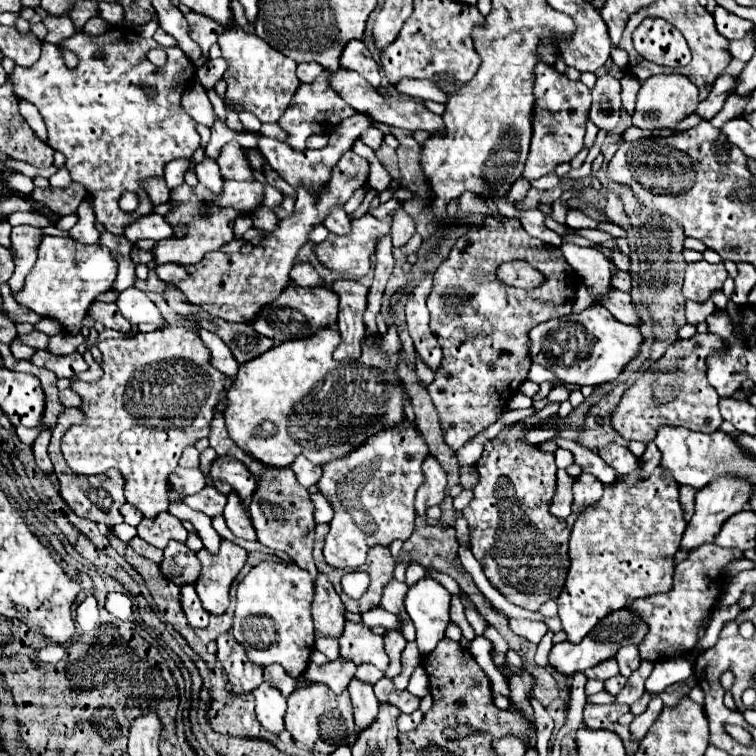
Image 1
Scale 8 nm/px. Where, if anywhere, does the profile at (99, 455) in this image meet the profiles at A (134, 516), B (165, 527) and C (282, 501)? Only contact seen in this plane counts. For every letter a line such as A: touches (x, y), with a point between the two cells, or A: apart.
A: touches (136, 508)
B: touches (155, 515)
C: touches (212, 414)

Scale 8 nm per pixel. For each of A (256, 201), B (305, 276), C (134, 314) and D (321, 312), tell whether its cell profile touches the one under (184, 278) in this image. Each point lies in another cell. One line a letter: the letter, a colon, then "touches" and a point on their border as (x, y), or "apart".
A: touches (187, 263)
B: touches (290, 271)
C: apart
D: touches (268, 303)

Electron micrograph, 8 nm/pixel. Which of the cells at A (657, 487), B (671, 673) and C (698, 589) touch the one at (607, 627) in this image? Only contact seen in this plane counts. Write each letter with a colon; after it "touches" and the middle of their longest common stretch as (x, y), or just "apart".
A: touches (594, 626)
B: apart
C: touches (641, 621)

